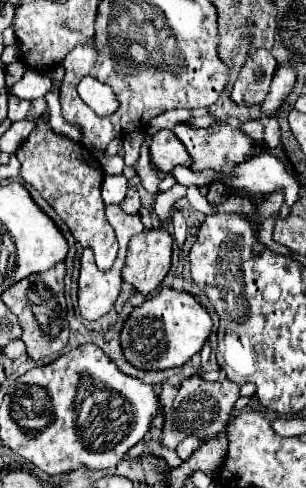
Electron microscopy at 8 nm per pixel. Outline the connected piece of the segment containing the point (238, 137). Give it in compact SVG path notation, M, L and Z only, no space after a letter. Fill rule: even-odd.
M181 122L181 124L175 126L173 132L181 140L181 144L187 148L187 152L189 152L189 156L193 160L191 162L191 170L193 172L213 170L217 176L233 176L235 166L239 166L241 162L247 162L253 156L259 156L263 152L271 152L279 160L289 162L289 156L287 156L285 148L267 148L265 144L257 144L241 128L233 128L229 124L213 124L209 128L189 128L187 124Z

